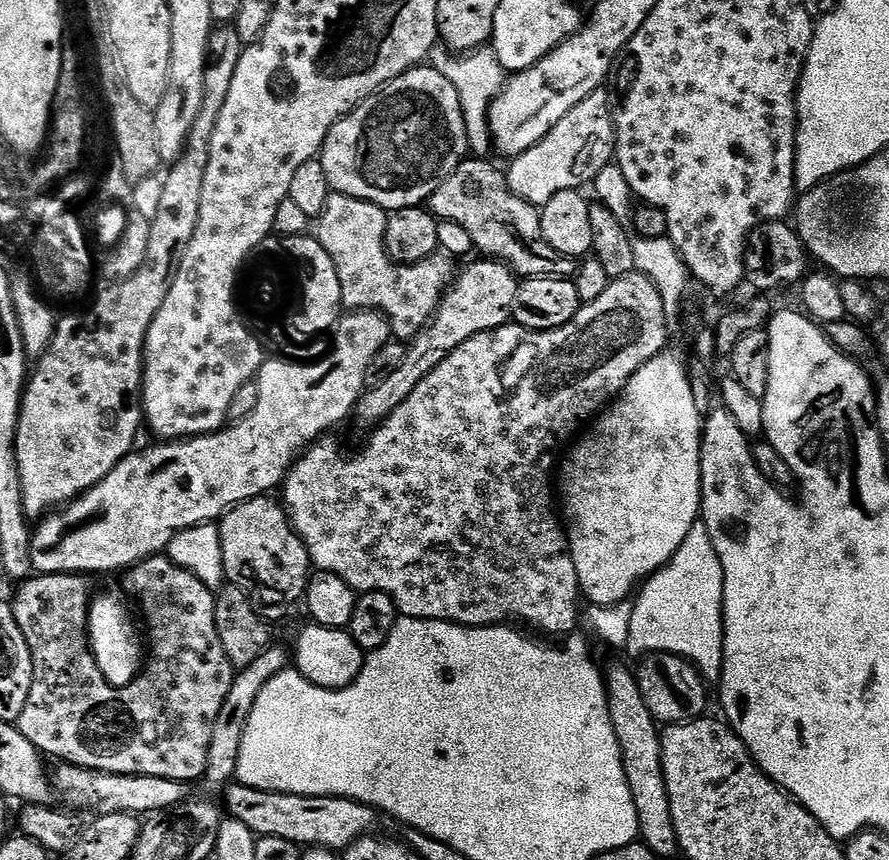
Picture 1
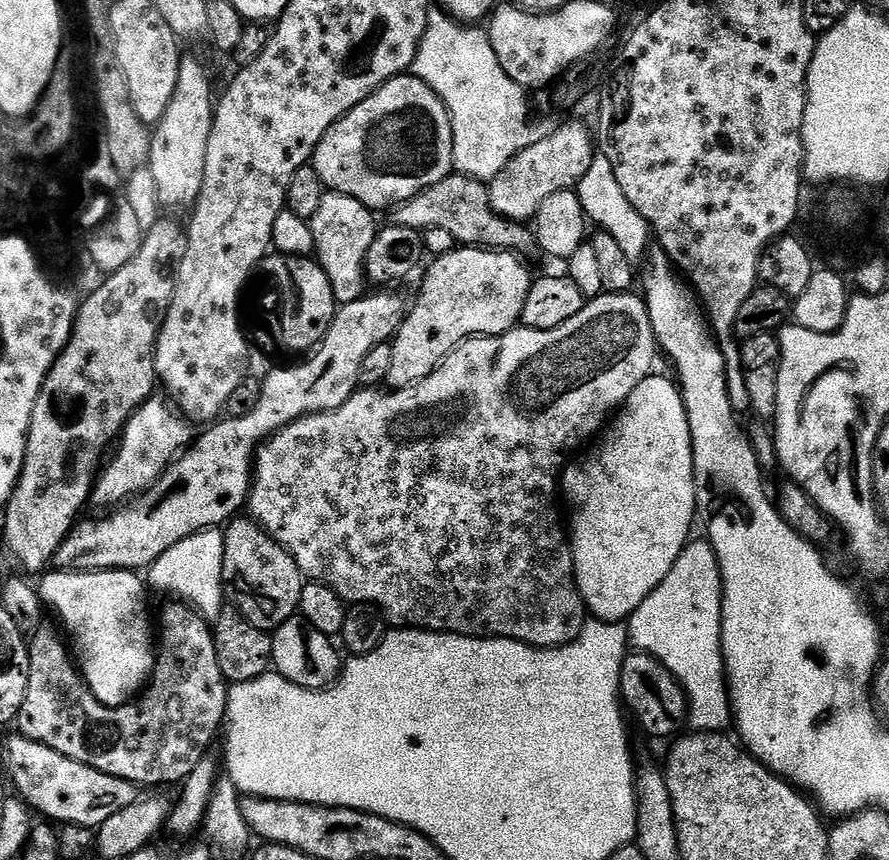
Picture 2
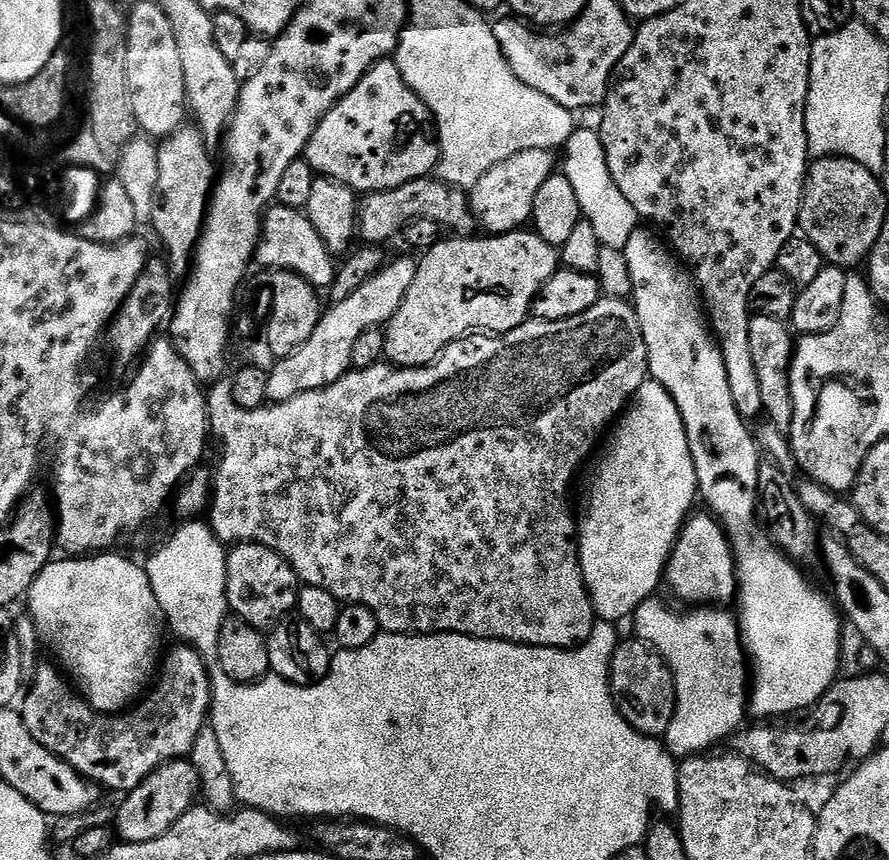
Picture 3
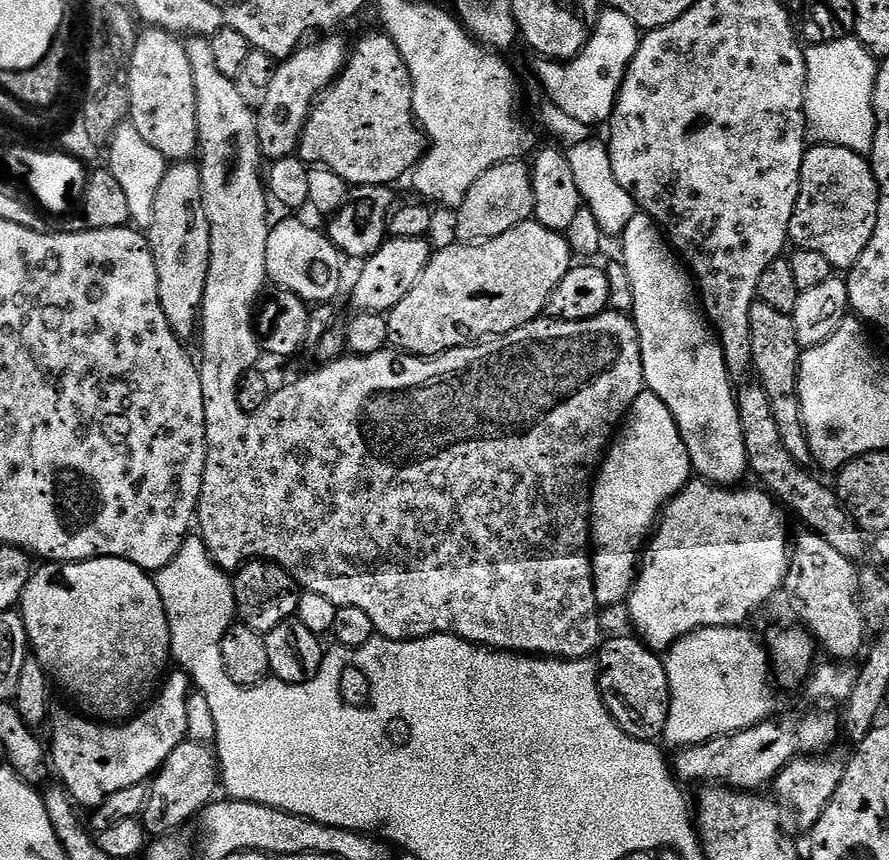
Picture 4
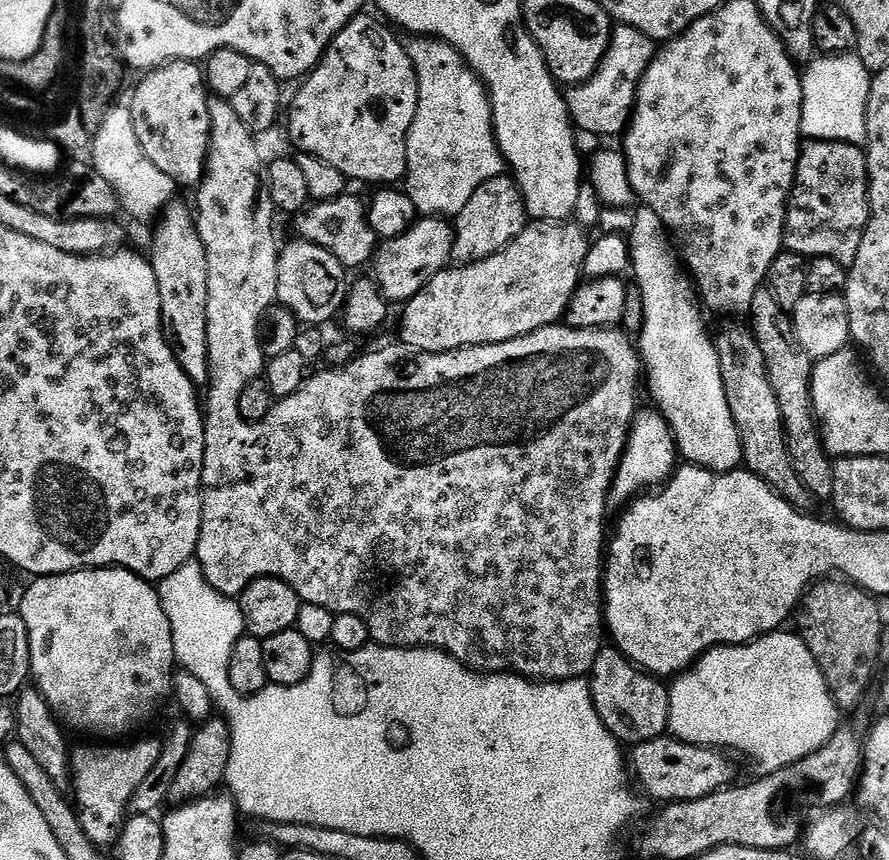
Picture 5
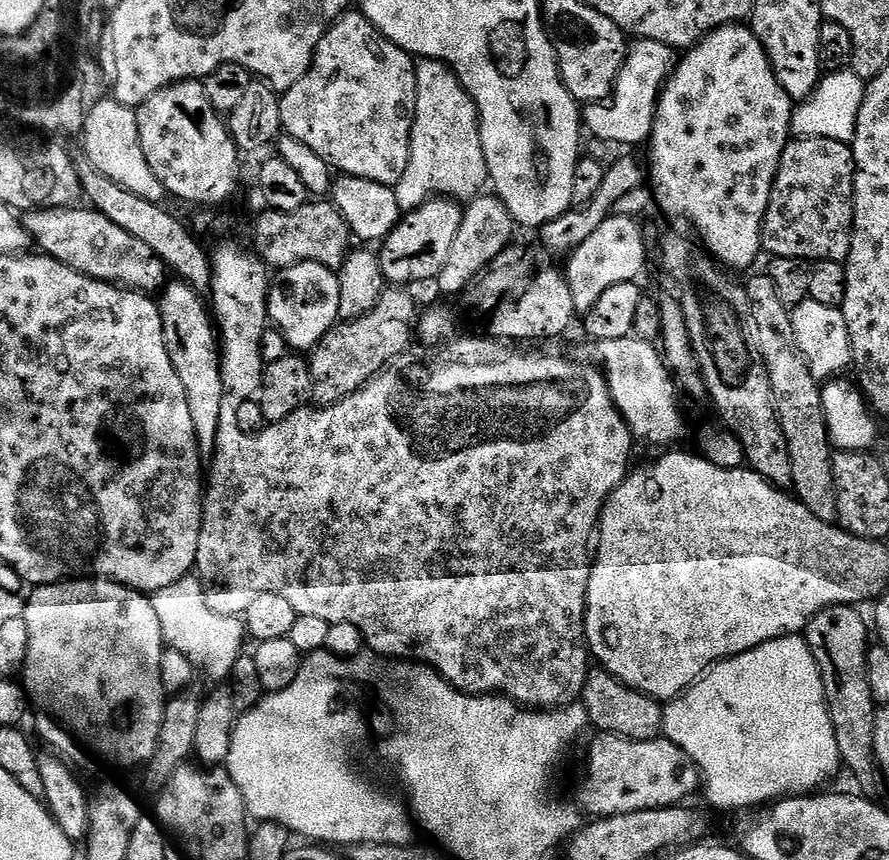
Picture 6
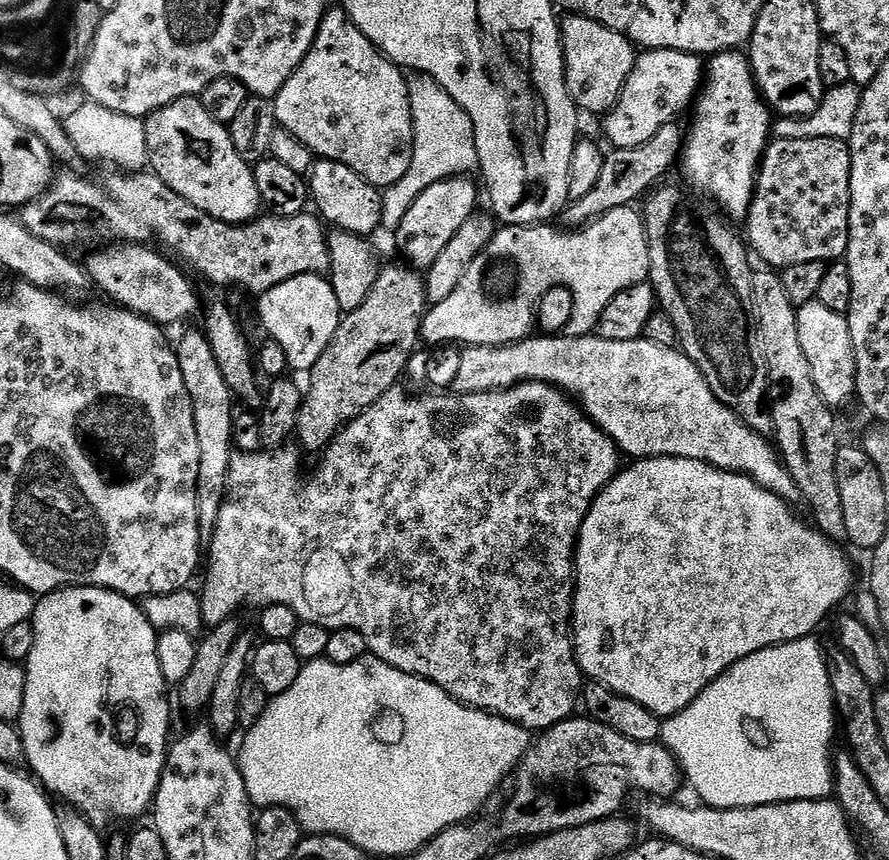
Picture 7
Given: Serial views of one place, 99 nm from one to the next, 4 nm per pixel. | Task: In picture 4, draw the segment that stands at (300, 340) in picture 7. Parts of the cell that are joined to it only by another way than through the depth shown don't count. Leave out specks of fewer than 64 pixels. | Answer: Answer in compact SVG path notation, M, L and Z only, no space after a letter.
M284 220L281 224L271 225L268 241L266 242L266 270L268 279L276 288L297 295L308 306L332 304L335 296L340 292L340 260L341 253L337 252L331 240L323 231L311 228L300 220Z

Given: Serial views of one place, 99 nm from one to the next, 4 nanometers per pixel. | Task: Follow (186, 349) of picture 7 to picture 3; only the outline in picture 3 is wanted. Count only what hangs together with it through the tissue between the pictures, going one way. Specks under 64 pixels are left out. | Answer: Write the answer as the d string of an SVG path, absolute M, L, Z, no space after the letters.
M196 126L179 128L158 148L158 186L150 219L161 246L168 251L166 263L176 278L187 277L194 263L196 243L204 232L204 217L218 176L208 151L210 145Z

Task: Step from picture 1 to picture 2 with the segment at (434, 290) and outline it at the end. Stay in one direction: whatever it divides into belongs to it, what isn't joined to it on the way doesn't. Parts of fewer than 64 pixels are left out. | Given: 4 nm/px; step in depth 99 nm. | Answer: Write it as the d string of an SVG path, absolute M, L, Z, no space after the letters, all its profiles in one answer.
M328 190L322 198L322 206L318 206L318 210L310 217L312 239L317 252L315 255L329 276L333 294L340 304L349 304L357 297L365 295L364 263L378 231L378 223L376 224L372 216L375 216L373 209L363 204L356 196L343 190Z

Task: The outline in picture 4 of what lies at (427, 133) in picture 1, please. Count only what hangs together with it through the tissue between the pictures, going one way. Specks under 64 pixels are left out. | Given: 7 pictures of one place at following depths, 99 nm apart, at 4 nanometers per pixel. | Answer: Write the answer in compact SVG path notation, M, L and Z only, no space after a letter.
M377 30L369 36L364 36L357 42L356 48L351 49L347 64L344 65L344 71L340 73L332 87L316 101L312 112L308 115L308 121L304 127L304 133L300 136L300 147L298 155L305 164L309 166L319 166L334 170L334 174L338 174L350 186L359 186L361 184L387 184L395 185L395 180L400 180L409 175L415 169L416 165L424 159L426 151L426 137L419 124L416 123L416 115L412 112L412 79L410 78L410 70L406 66L406 62L402 62L402 54L398 50L398 46L394 46L394 42L383 31Z

